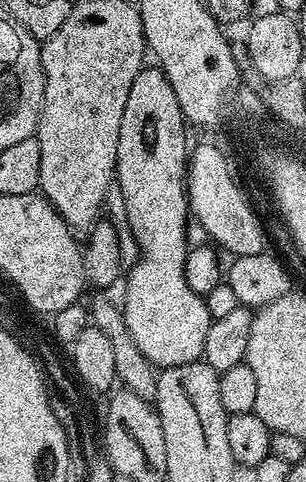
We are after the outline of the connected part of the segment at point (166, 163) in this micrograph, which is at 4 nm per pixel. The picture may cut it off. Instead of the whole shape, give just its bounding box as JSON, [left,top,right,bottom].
[115,66,212,370]

